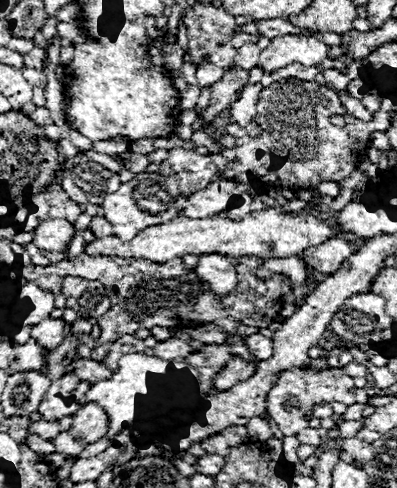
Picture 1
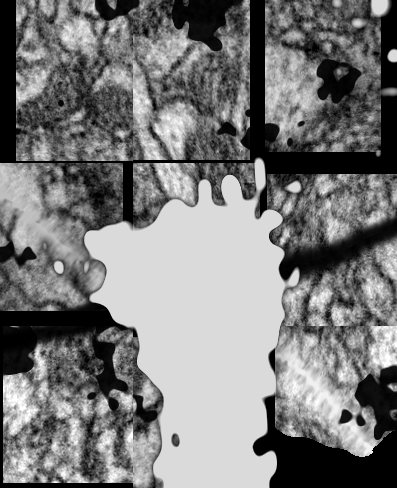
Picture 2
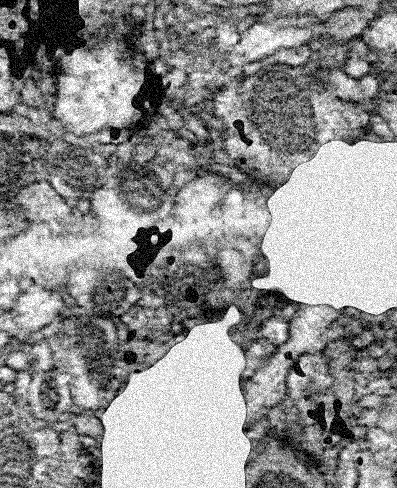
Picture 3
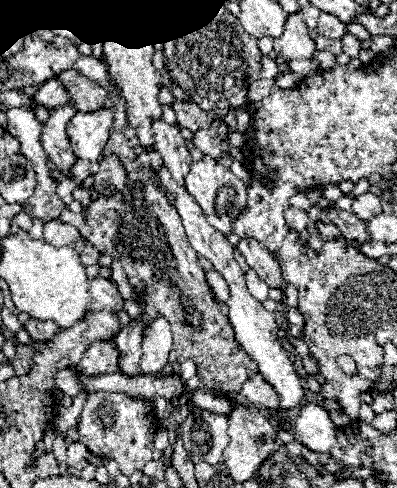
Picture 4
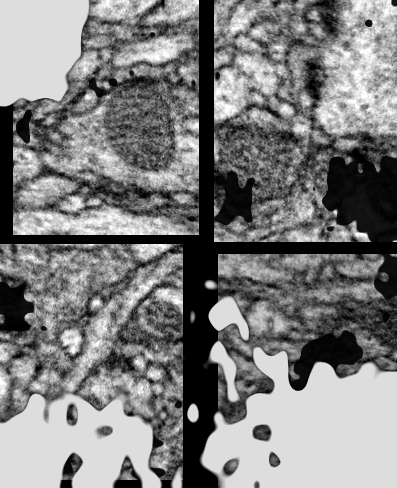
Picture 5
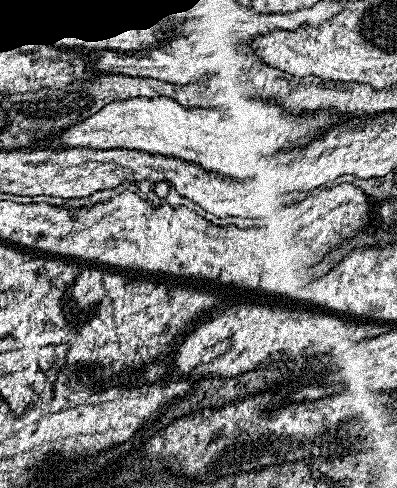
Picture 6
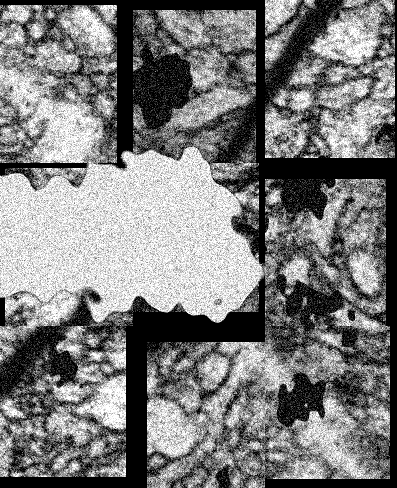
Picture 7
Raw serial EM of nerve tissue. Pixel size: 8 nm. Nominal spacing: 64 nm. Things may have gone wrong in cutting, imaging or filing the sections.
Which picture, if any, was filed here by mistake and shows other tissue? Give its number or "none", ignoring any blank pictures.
6

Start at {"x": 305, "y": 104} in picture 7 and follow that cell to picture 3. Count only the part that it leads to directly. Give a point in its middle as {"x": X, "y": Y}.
{"x": 370, "y": 86}

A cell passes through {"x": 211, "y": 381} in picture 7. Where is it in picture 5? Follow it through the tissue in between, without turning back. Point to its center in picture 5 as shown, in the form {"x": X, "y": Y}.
{"x": 73, "y": 340}

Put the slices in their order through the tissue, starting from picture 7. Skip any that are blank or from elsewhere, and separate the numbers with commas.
7, 2, 3, 1, 5, 4

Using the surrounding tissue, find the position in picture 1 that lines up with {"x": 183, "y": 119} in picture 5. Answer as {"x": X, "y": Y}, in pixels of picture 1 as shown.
{"x": 328, "y": 114}

